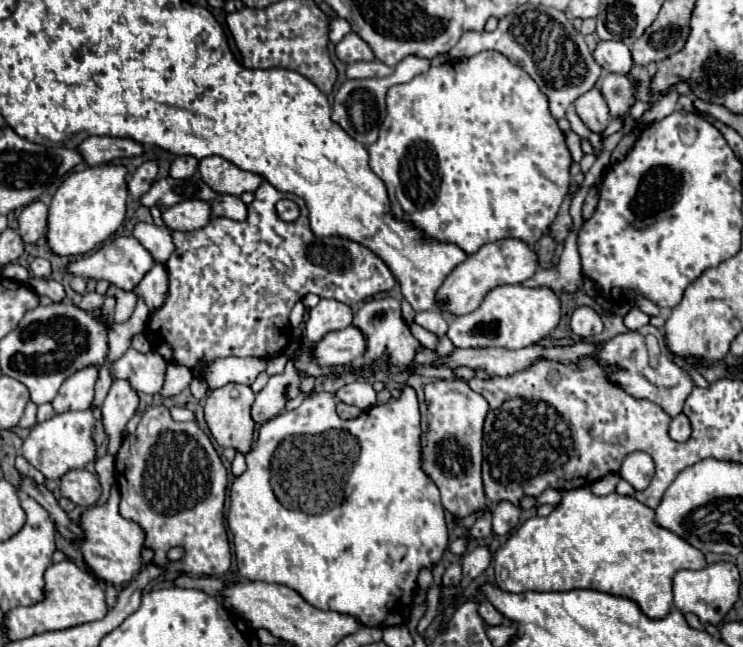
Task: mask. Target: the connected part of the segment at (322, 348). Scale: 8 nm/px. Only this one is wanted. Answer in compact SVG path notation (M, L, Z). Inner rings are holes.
M347 327L341 331L327 333L321 341L311 347L311 359L319 367L347 365L365 353L365 337L357 327Z

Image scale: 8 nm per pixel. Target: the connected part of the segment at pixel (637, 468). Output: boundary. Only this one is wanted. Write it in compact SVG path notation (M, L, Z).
M635 451L635 453L631 453L631 455L623 461L619 473L621 473L621 477L623 477L627 483L631 483L631 485L635 487L635 491L643 491L643 489L649 485L653 473L655 473L653 459L651 459L651 455L647 455L647 453Z

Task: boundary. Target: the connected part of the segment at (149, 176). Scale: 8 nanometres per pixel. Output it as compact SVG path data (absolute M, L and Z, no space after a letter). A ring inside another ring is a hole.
M155 161L143 163L143 165L133 173L133 177L131 177L129 183L127 183L129 195L131 195L133 199L143 197L143 195L149 191L151 183L155 181L155 175L157 175L157 163L155 163Z

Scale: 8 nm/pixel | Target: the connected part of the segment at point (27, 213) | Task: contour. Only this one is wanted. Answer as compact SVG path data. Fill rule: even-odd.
M43 201L29 203L19 215L19 235L25 243L35 243L47 227L47 205Z

